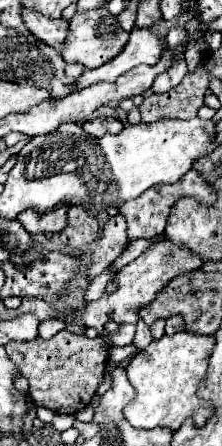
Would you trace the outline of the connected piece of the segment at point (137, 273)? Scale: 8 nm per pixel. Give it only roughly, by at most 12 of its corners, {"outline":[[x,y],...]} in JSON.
{"outline":[[162,239],[122,267],[116,289],[82,309],[84,327],[138,313],[202,261]]}

